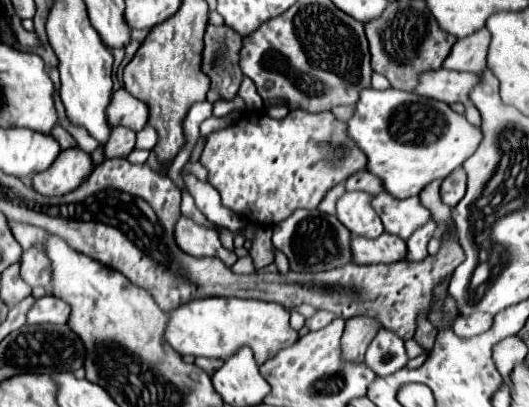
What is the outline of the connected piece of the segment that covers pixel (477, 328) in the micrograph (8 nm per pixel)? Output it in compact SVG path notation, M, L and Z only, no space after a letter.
M474 314L472 318L458 316L452 332L460 338L474 338L474 336L488 332L490 328L492 328L492 316L490 314Z

